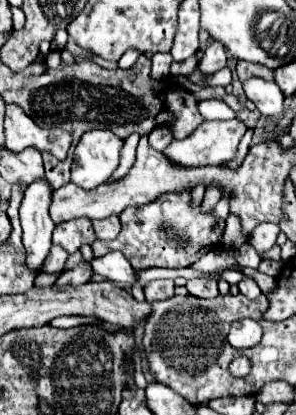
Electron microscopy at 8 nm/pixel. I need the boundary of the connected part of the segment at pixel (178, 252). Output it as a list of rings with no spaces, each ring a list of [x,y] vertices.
[[[189,193],[183,197],[161,197],[153,205],[143,205],[137,209],[127,209],[119,215],[121,233],[113,241],[95,240],[91,245],[95,257],[101,257],[109,251],[121,251],[133,269],[145,267],[189,267],[207,251],[217,249],[223,223],[217,223],[213,213],[201,213],[199,207],[189,207]]]

